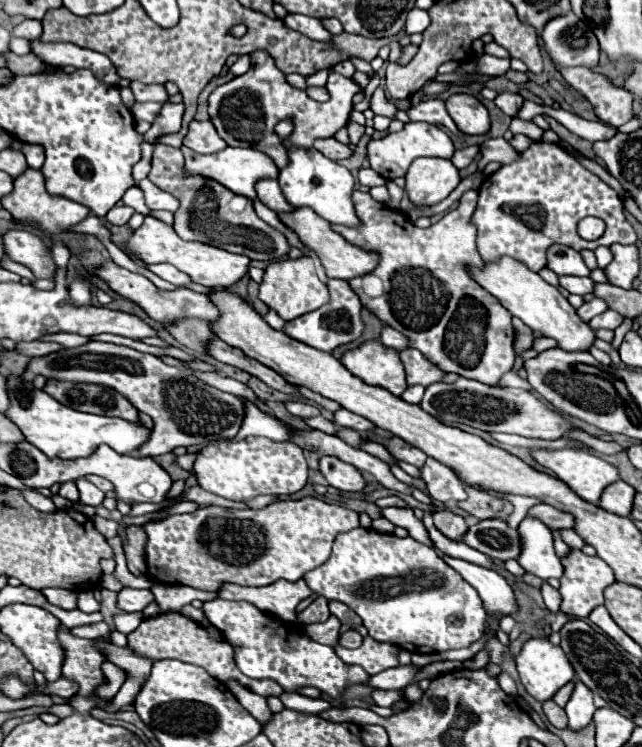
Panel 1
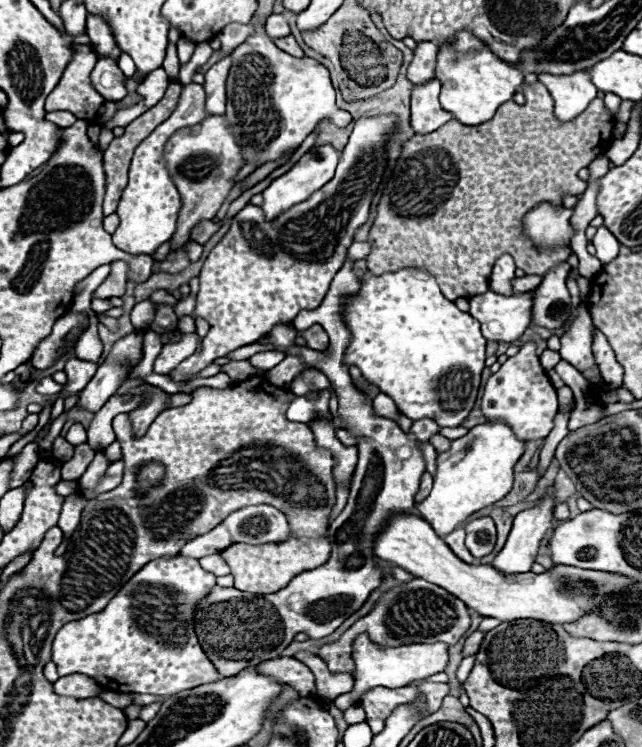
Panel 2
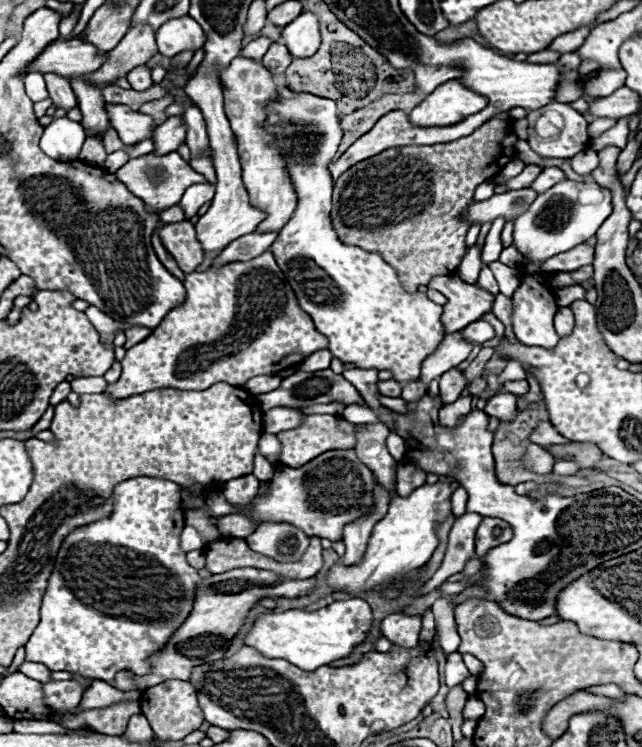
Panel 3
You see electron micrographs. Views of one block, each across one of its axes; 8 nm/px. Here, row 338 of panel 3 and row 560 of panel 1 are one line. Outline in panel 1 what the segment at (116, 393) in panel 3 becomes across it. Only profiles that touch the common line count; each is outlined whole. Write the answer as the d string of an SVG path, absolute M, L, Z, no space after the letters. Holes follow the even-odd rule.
M318 498L284 500L270 504L262 510L230 510L220 506L204 506L192 514L168 516L158 522L148 522L144 532L148 536L144 556L148 562L148 578L156 584L182 584L196 590L218 592L222 584L238 586L268 586L280 578L288 582L300 580L306 572L324 564L332 552L338 534L358 528L358 514L338 506L324 504Z

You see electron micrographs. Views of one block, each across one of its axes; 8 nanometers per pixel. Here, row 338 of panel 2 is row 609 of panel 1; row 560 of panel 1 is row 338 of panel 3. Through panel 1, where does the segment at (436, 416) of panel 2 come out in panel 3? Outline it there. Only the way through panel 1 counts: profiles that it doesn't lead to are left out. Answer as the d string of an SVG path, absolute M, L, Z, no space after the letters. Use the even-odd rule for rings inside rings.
M282 90L280 102L272 106L274 114L268 116L270 124L276 124L278 136L288 158L290 176L298 194L298 206L286 226L280 230L278 240L272 244L274 258L284 272L288 284L294 288L300 308L312 318L316 330L328 338L328 350L334 358L344 364L354 364L356 368L390 370L396 382L408 384L416 382L422 372L422 362L436 352L446 336L442 324L444 308L434 304L424 292L406 292L398 280L398 272L384 262L378 252L368 252L358 246L342 244L330 222L330 198L332 198L332 178L328 174L328 164L340 144L340 122L338 108L332 100L316 98L312 94L296 94L292 90Z

